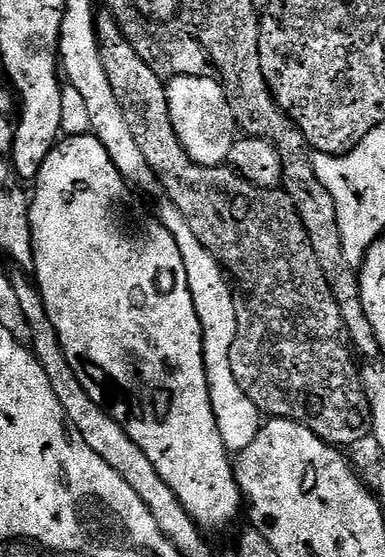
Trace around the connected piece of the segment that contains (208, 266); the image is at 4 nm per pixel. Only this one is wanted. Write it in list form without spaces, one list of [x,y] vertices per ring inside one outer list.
[[[170,199],[161,201],[158,219],[166,230],[170,230],[170,234],[174,234],[174,242],[178,242],[178,250],[182,250],[182,262],[186,262],[186,278],[194,298],[194,310],[204,331],[204,369],[218,434],[222,434],[222,442],[228,447],[229,453],[238,454],[246,450],[250,442],[254,442],[262,427],[262,413],[258,406],[254,406],[254,402],[250,402],[250,398],[246,398],[246,394],[242,394],[242,386],[238,386],[238,378],[234,378],[234,370],[230,370],[230,346],[234,346],[234,334],[238,330],[233,285],[214,254],[210,254],[210,250],[198,242],[194,230],[190,230],[190,222],[182,218],[182,210],[178,210],[178,206],[174,206]]]

